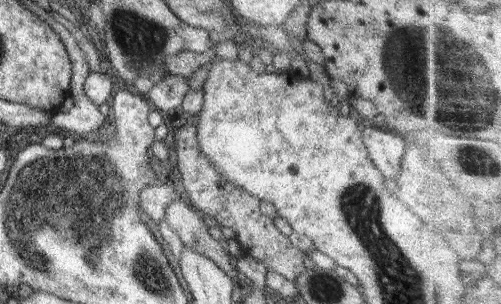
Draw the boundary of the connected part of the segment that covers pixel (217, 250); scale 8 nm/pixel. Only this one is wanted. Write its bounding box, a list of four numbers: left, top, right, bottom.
[163,197,238,283]

